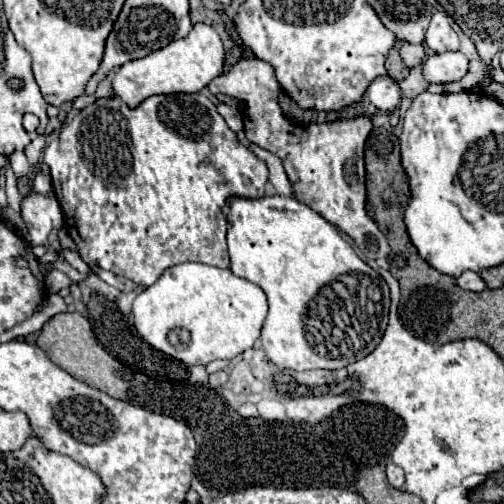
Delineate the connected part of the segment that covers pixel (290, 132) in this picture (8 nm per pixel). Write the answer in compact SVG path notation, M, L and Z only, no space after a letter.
M241 58L235 66L231 66L231 70L227 74L217 76L211 84L209 84L211 92L223 92L227 96L233 96L237 100L243 102L245 110L243 110L244 132L247 140L251 140L253 144L277 154L283 164L285 164L285 172L293 184L293 192L295 198L301 200L303 204L307 204L309 208L313 208L317 214L321 214L325 220L329 220L333 226L339 226L347 236L351 236L355 240L355 244L365 252L367 258L385 258L389 254L389 244L385 240L385 236L381 234L381 230L377 228L377 224L367 216L365 212L365 164L363 164L363 148L365 148L365 140L373 128L371 120L367 116L357 116L357 118L343 118L343 120L335 120L335 122L325 122L325 124L309 124L302 126L289 122L283 116L283 110L279 108L279 82L275 78L275 70L269 62L263 62L259 58Z

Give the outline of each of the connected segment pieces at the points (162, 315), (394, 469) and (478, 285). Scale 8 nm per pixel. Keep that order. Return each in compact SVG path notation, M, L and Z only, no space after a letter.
M183 262L167 268L155 284L145 288L133 300L133 326L139 336L147 340L155 350L173 356L189 366L207 364L211 360L231 360L243 350L251 348L261 334L261 326L267 316L265 292L249 280L235 276L231 270L221 270L209 264Z
M387 464L387 480L389 480L389 484L391 486L395 486L395 488L401 488L403 484L405 484L405 474L403 474L403 470L399 468L399 466L395 466L395 464Z
M463 272L463 274L457 278L457 284L459 284L459 288L471 290L471 292L481 292L481 290L485 290L485 282L481 280L481 276L479 276L477 272Z

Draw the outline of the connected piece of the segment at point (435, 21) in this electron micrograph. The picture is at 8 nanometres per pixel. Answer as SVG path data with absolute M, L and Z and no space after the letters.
M445 12L433 14L431 24L427 28L427 34L425 34L425 44L437 54L447 52L447 50L459 50L459 36L451 28Z

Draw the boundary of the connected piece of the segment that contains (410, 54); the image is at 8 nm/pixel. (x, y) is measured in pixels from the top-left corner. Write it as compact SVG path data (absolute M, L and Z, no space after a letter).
M397 42L397 48L399 48L401 58L407 64L407 68L419 66L421 60L423 60L423 56L425 56L421 44L403 44L403 42Z

